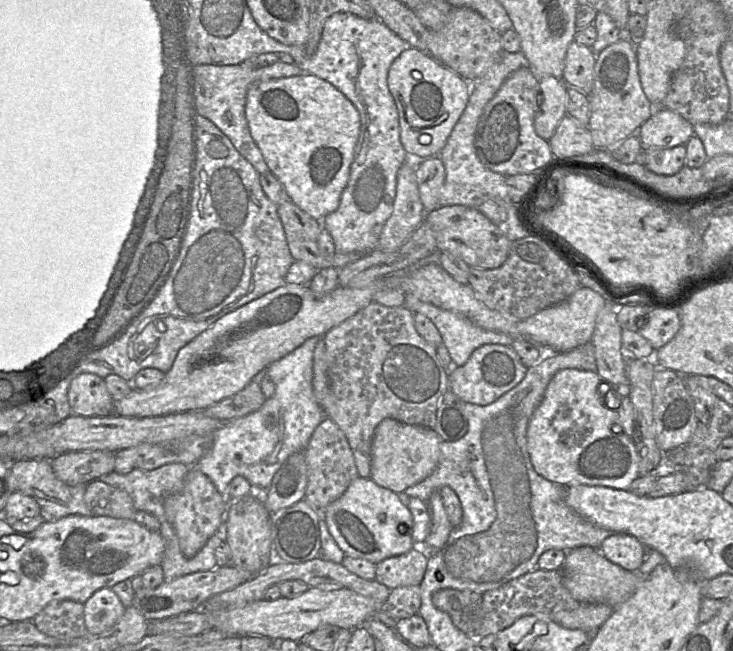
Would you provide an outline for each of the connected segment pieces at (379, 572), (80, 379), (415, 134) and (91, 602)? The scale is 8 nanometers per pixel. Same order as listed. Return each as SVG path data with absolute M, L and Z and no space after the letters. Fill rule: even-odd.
M414 545L408 552L389 557L376 564L375 580L390 590L398 587L419 586L430 555Z
M82 373L70 384L69 403L73 414L86 417L107 416L114 410L114 399L104 378Z
M412 46L395 58L389 68L387 83L398 110L400 141L406 153L429 158L443 149L468 103L471 92L468 82L475 81L464 79L428 52ZM422 134L431 136L429 144L419 142Z
M111 588L96 590L84 603L84 622L88 633L100 634L115 625L126 607Z

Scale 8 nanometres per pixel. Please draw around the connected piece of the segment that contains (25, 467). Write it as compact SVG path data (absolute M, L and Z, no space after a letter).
M47 459L19 460L10 463L10 488L32 497L41 507L41 513L46 521L54 521L65 516L78 514L92 516L91 510L84 501L87 484L68 485L61 481L54 473L51 461Z

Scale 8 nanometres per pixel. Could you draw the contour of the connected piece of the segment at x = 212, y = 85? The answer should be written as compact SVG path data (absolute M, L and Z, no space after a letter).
M281 60L265 67L246 65L243 62L232 65L196 64L194 70L197 113L212 121L259 174L269 172L269 167L250 133L245 113L247 91L254 82L300 75L302 70L295 63L284 63Z

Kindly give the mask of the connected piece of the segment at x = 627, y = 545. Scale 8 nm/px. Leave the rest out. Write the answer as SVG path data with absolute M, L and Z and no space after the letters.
M613 534L601 544L599 551L612 563L628 571L638 571L645 561L645 546L628 534Z

